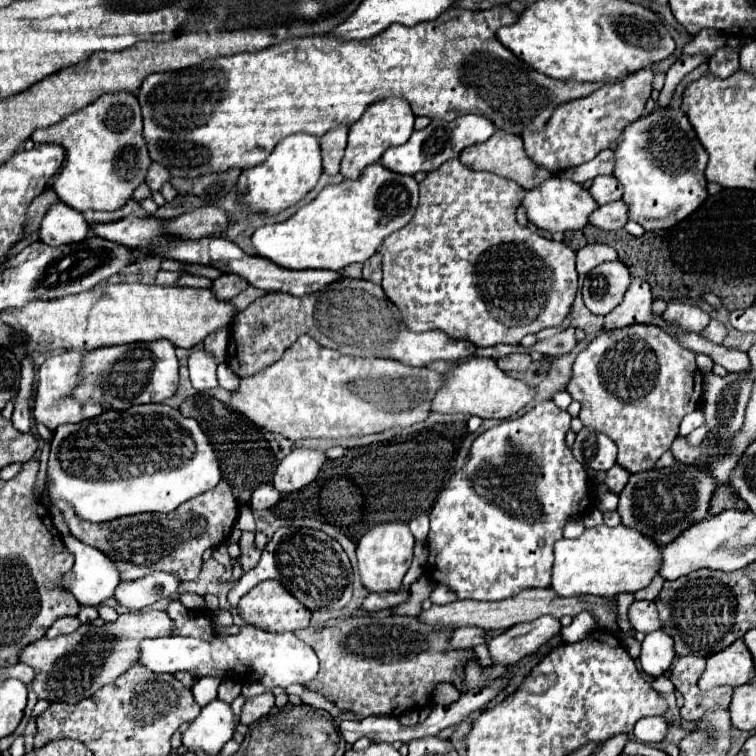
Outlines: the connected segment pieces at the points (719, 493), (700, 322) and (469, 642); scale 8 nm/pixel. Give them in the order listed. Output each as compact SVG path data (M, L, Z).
M718 485L714 489L714 493L712 493L708 513L716 515L716 513L722 513L726 509L740 509L740 511L744 511L744 509L748 509L748 505L736 495L732 485Z
M678 301L668 303L668 307L662 313L662 319L668 321L668 325L672 325L678 331L684 329L694 333L700 333L710 323L710 315L706 311L702 311L700 307L692 307L688 303L678 303Z
M468 625L468 627L460 627L452 633L452 641L450 645L460 649L460 647L474 647L474 645L482 645L486 643L486 633L484 629L480 627L474 627L474 625Z

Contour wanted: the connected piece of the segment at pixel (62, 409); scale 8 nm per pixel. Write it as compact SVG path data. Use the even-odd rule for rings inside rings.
M64 351L62 355L52 355L50 359L44 361L44 365L38 369L38 387L36 387L36 399L34 399L34 419L38 423L44 423L48 429L56 429L62 423L78 423L84 419L92 419L102 413L102 407L94 401L80 403L70 397L72 389L76 387L78 373L80 373L80 361L86 351ZM66 395L66 397L64 397Z

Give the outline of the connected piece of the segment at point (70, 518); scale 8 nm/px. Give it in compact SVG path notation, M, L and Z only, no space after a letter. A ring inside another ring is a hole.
M220 481L214 489L182 503L172 513L140 513L130 517L112 519L108 523L88 523L80 519L66 501L56 501L64 505L64 519L70 533L82 543L100 549L104 555L116 561L122 581L140 579L152 571L166 571L178 575L182 581L196 579L202 565L202 553L210 547L218 547L230 537L232 525L238 517L238 501L226 481Z

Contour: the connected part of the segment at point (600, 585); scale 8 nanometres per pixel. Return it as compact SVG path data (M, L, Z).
M598 525L586 529L576 539L560 539L554 547L552 589L560 597L600 595L616 597L620 593L636 593L650 585L662 565L662 549L632 527Z

